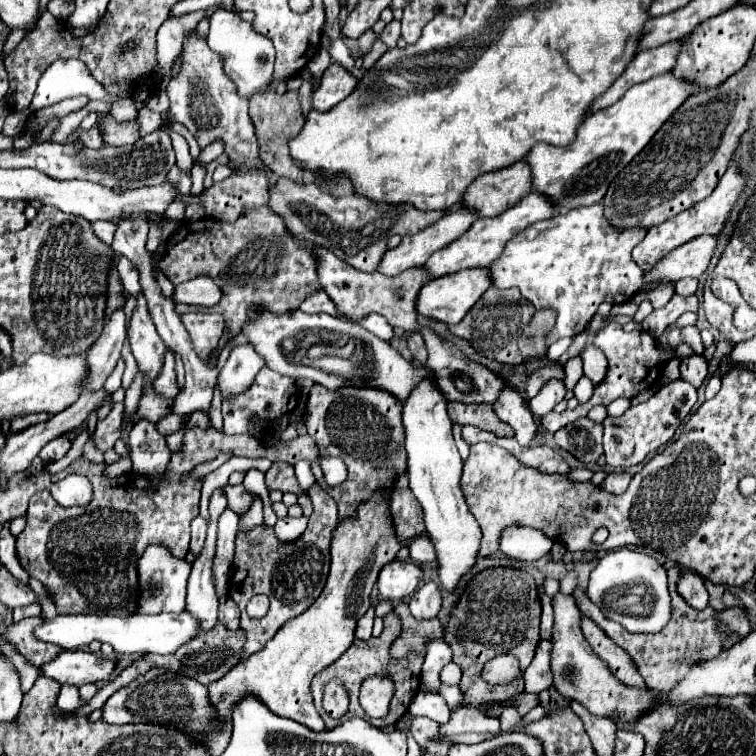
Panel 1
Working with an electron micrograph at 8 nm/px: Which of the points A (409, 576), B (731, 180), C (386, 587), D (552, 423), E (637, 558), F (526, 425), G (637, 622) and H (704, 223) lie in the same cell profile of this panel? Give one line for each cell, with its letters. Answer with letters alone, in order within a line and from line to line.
A C
B H
D
E G
F

